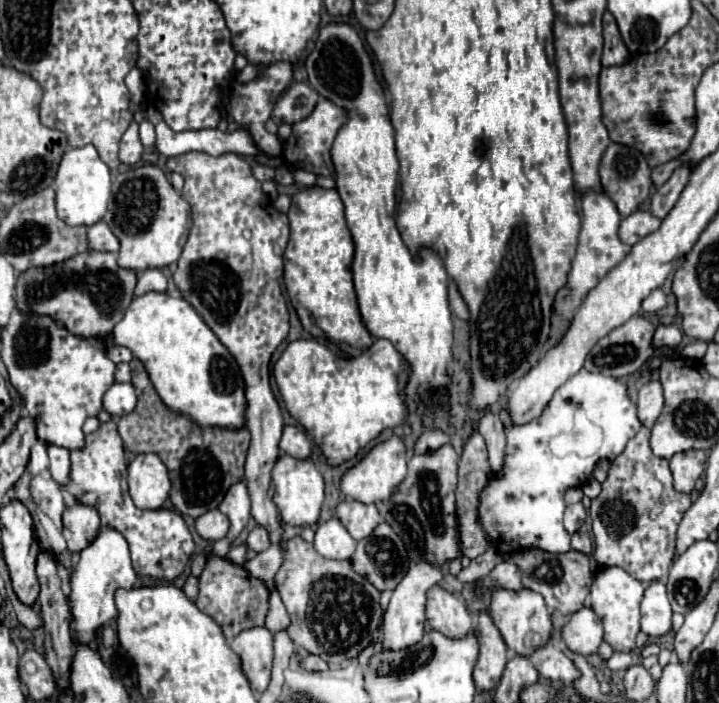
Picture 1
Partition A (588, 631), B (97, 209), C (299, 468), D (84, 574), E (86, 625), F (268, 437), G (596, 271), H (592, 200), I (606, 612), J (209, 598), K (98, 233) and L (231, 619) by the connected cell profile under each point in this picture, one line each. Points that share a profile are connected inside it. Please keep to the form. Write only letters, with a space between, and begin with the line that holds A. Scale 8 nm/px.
A
B
C
D E
F
G H
I
J L
K

